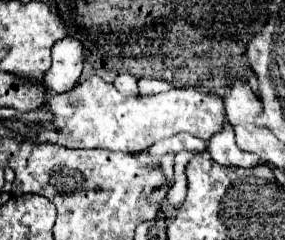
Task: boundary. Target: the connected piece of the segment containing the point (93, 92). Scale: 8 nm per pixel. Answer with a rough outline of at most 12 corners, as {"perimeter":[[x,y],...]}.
{"perimeter":[[90,76],[52,94],[40,142],[138,154],[210,140],[222,98],[198,88],[122,96]]}

